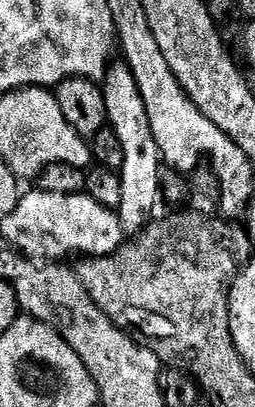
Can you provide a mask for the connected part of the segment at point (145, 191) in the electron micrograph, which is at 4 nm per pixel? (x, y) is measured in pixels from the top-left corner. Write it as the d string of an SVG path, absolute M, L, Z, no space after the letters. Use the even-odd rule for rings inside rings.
M118 60L107 70L100 83L104 104L106 105L106 121L109 129L116 132L120 144L124 148L124 164L121 168L120 204L116 211L123 231L133 236L150 225L155 217L154 209L158 206L158 194L163 193L164 163L162 153L156 144L156 136L152 136L152 124L148 120L148 108L144 108L144 96L140 96L140 88L136 84L136 76L126 67L125 61Z

